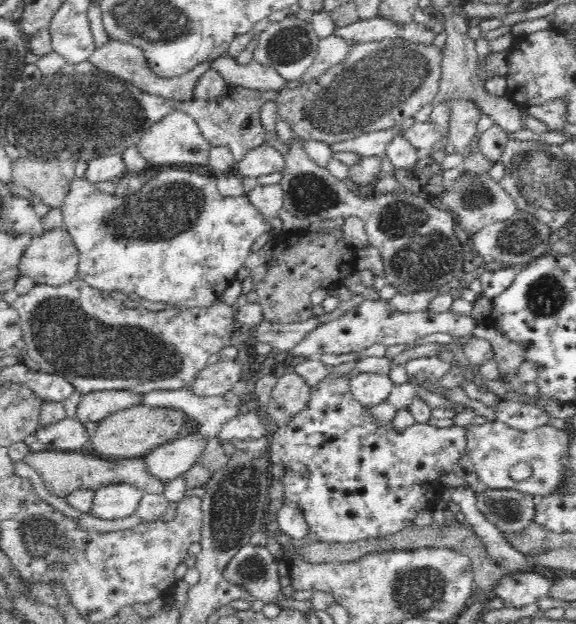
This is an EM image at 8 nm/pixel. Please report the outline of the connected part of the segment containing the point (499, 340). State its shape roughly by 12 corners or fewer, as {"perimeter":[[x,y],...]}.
{"perimeter":[[498,329],[472,330],[492,344],[501,374],[517,374],[524,348],[505,340]]}

